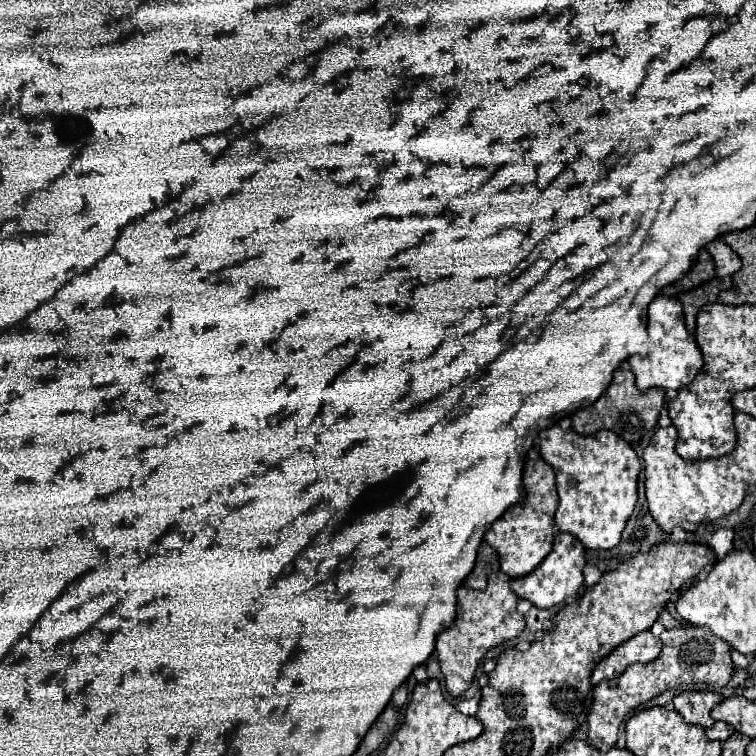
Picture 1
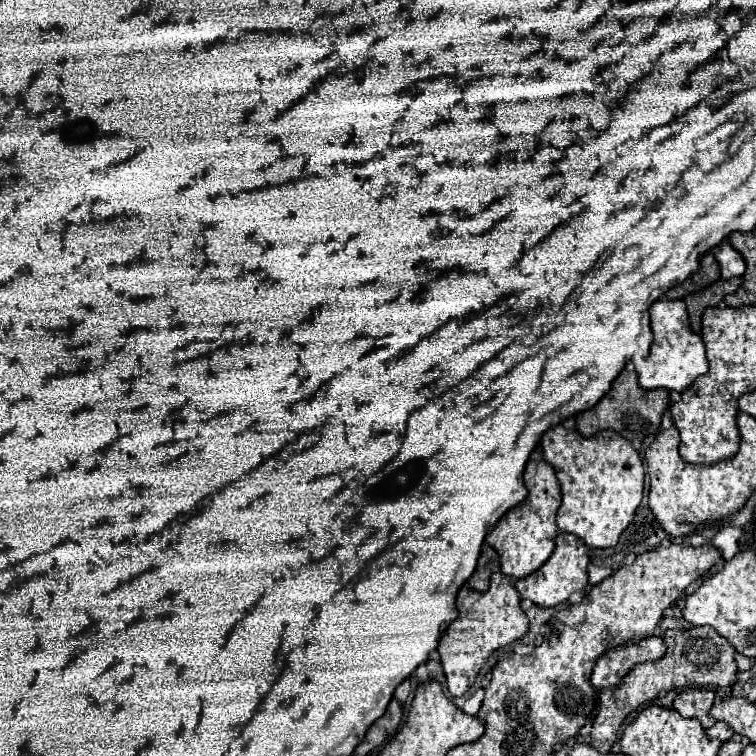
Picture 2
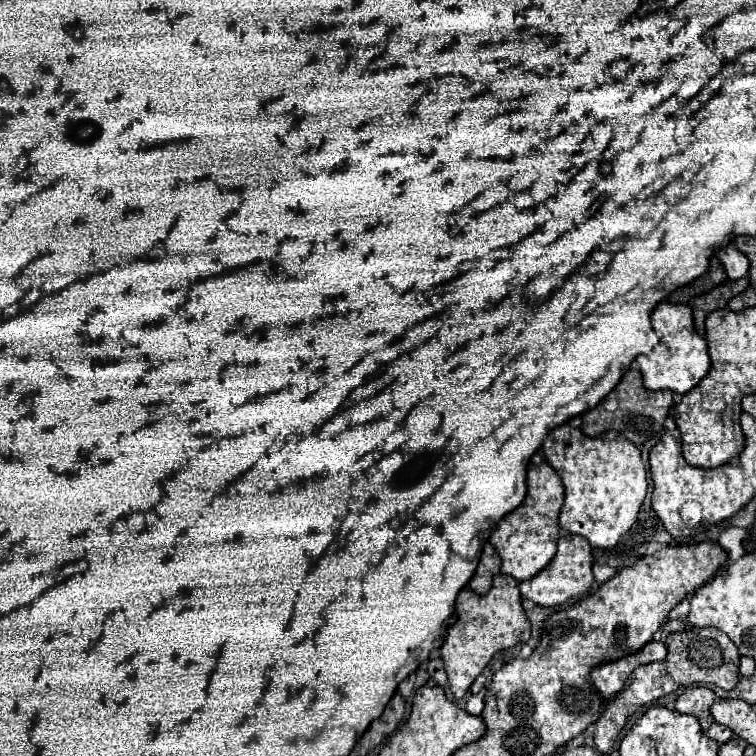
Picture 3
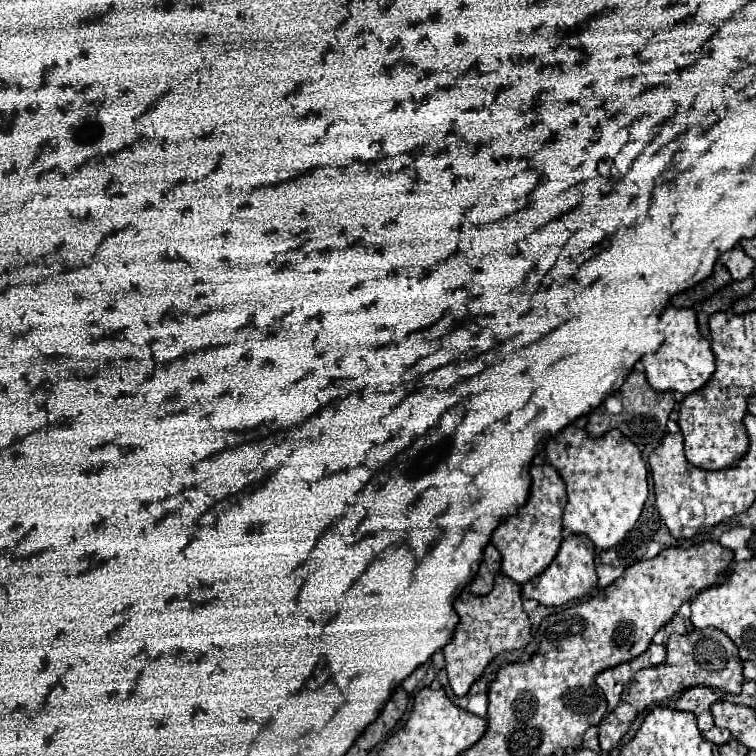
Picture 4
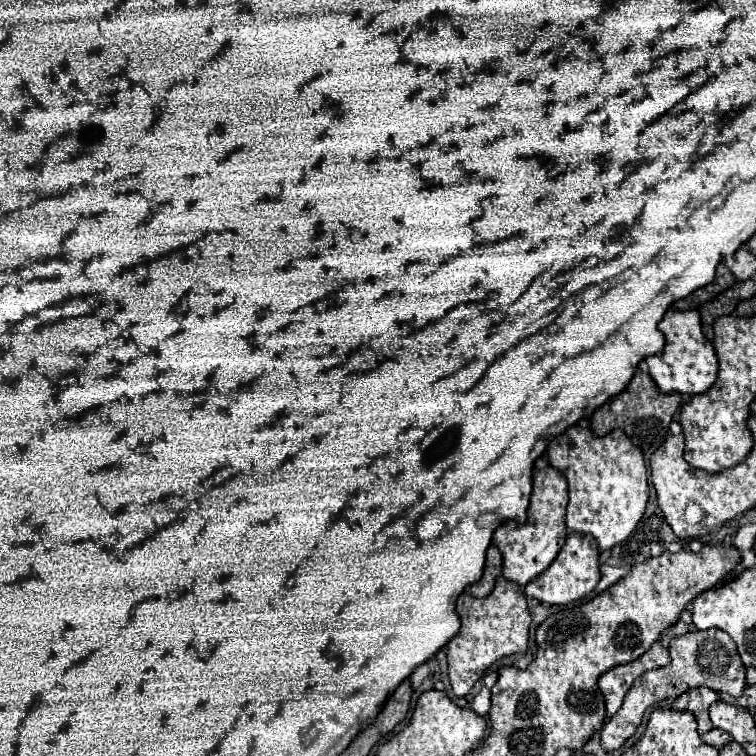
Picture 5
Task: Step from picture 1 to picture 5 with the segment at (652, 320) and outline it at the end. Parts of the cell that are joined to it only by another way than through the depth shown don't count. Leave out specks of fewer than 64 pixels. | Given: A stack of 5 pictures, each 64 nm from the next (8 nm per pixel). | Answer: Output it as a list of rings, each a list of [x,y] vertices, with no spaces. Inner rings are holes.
[[[668,310],[664,318],[658,324],[658,330],[666,338],[666,346],[662,354],[652,358],[646,358],[650,376],[656,382],[660,392],[680,392],[680,394],[700,394],[706,392],[718,374],[718,360],[712,342],[708,342],[702,336],[702,326],[700,326],[700,314],[696,310]]]

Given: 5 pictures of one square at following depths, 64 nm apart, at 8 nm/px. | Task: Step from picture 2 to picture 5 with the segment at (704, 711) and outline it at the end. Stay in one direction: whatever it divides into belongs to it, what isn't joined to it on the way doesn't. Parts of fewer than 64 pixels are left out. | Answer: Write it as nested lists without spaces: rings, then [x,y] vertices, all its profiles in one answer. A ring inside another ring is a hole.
[[[702,686],[702,688],[692,688],[684,694],[680,694],[674,700],[674,708],[684,710],[684,712],[692,712],[696,716],[696,722],[698,722],[698,732],[704,734],[712,728],[712,722],[708,718],[708,708],[716,700],[718,700],[718,694],[714,690]]]

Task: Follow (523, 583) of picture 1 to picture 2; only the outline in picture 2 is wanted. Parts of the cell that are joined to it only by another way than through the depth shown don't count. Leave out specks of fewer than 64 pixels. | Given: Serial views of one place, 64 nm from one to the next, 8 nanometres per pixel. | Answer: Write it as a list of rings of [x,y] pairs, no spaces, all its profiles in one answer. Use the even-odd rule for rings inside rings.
[[[562,532],[556,536],[555,550],[552,552],[552,556],[530,576],[516,580],[514,586],[520,594],[520,598],[528,598],[536,606],[542,606],[542,608],[552,608],[552,606],[568,600],[568,596],[572,596],[574,592],[580,592],[588,586],[586,566],[588,566],[588,546],[584,544],[584,540],[580,540],[574,534]]]

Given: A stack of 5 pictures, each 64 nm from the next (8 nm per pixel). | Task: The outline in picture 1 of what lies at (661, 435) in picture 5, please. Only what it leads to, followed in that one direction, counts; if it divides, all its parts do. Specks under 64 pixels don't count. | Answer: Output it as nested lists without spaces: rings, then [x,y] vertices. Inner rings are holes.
[[[618,368],[614,372],[610,386],[600,396],[600,400],[596,404],[576,410],[572,414],[572,430],[578,434],[594,434],[600,428],[606,428],[606,430],[614,430],[628,444],[636,446],[646,434],[654,432],[662,406],[664,406],[664,390],[662,388],[650,388],[650,390],[642,392],[634,384],[634,374],[628,368]]]

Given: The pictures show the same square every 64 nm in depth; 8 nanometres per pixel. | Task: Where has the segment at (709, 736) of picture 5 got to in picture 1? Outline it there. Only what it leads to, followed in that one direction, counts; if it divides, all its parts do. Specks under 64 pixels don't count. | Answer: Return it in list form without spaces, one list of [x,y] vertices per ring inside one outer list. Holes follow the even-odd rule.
[[[716,722],[712,728],[708,728],[706,730],[706,736],[708,738],[712,738],[712,740],[728,740],[728,736],[734,732],[734,728],[730,726],[730,724],[726,724],[726,722]]]

